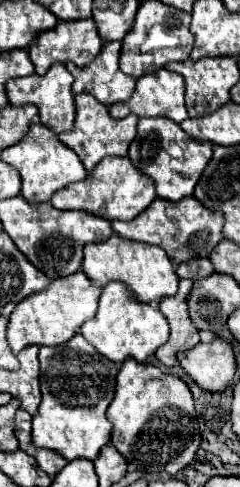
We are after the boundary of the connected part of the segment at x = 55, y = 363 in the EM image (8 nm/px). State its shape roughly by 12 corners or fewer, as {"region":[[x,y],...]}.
{"region":[[80,333],[40,347],[32,441],[96,459],[118,367]]}

